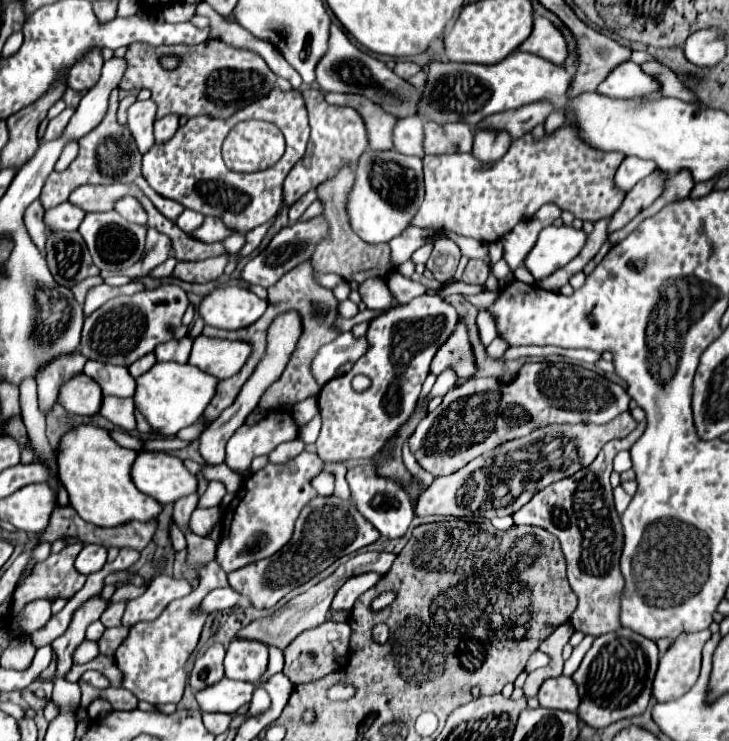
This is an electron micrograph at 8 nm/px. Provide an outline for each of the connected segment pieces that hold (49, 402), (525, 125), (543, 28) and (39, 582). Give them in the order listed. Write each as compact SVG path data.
M77 350L71 354L61 354L51 358L45 366L41 366L35 374L37 386L39 386L39 408L43 414L51 410L51 406L57 402L57 394L61 384L69 380L75 372L81 372L87 358Z
M533 102L529 106L521 106L517 110L509 110L505 114L493 114L493 118L485 118L481 126L499 128L511 132L513 138L519 138L521 134L531 132L537 124L545 122L545 118L553 112L553 106L549 102Z
M535 18L533 32L519 46L519 50L537 54L537 56L541 56L553 64L563 64L567 58L565 38L547 18Z
M73 542L59 554L51 554L45 562L35 564L31 576L21 586L17 586L13 594L11 614L19 612L35 598L71 598L75 592L79 592L85 584L85 576L75 570L73 562L81 548L81 542Z

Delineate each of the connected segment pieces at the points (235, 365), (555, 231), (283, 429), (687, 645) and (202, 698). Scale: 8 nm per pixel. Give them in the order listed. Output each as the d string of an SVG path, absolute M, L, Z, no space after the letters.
M199 336L193 342L189 364L197 366L205 374L215 376L217 380L225 380L241 370L249 358L249 352L251 346L245 342Z
M547 226L541 230L523 264L535 276L535 280L543 280L571 262L585 246L585 240L585 232L575 230L573 226Z
M271 410L253 426L239 426L227 442L225 464L237 474L251 466L255 456L269 454L281 442L297 438L297 424L289 410Z
M709 630L681 634L673 646L659 658L659 670L653 680L653 696L667 702L683 696L697 682L701 668L701 648L711 638Z
M223 678L207 690L197 692L197 702L201 712L225 712L235 714L241 706L251 702L255 686L241 680Z

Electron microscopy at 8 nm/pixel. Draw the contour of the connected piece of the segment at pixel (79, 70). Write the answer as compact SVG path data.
M101 48L89 50L83 58L79 58L77 64L73 64L71 74L69 74L69 88L89 88L97 84L97 78L101 76L103 68L103 56Z

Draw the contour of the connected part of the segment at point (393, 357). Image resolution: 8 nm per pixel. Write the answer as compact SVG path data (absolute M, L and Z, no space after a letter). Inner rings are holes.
M425 294L425 296L413 298L407 304L395 304L391 310L383 312L381 316L369 322L369 328L365 334L367 344L369 344L367 352L353 364L353 370L349 374L329 380L317 396L319 414L323 418L323 428L321 428L321 434L315 446L323 462L345 462L353 458L372 459L385 446L385 438L389 438L389 434L393 434L397 426L403 426L405 420L409 420L409 416L413 414L421 386L429 374L429 362L433 360L433 354L445 342L445 338L449 338L457 320L459 316L449 302L445 302L439 296ZM355 374L365 374L371 378L371 386L365 392L353 390L351 380Z

